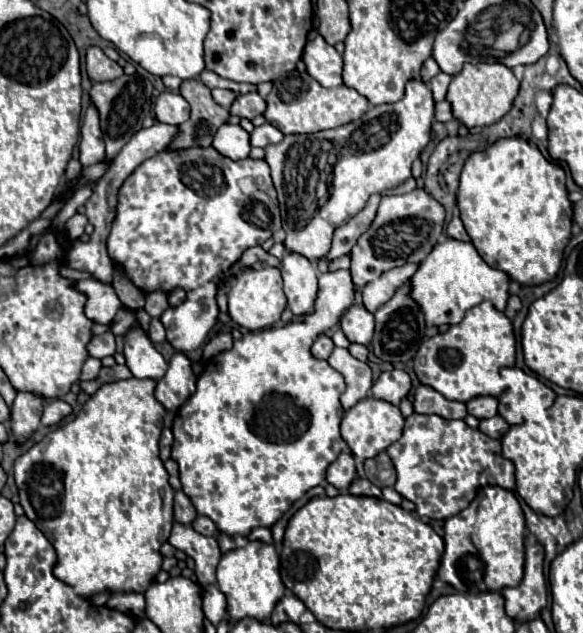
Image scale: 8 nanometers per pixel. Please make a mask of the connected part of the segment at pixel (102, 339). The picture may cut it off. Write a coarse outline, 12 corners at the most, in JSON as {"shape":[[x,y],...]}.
{"shape":[[111,330],[89,340],[89,356],[101,358],[115,354]]}

